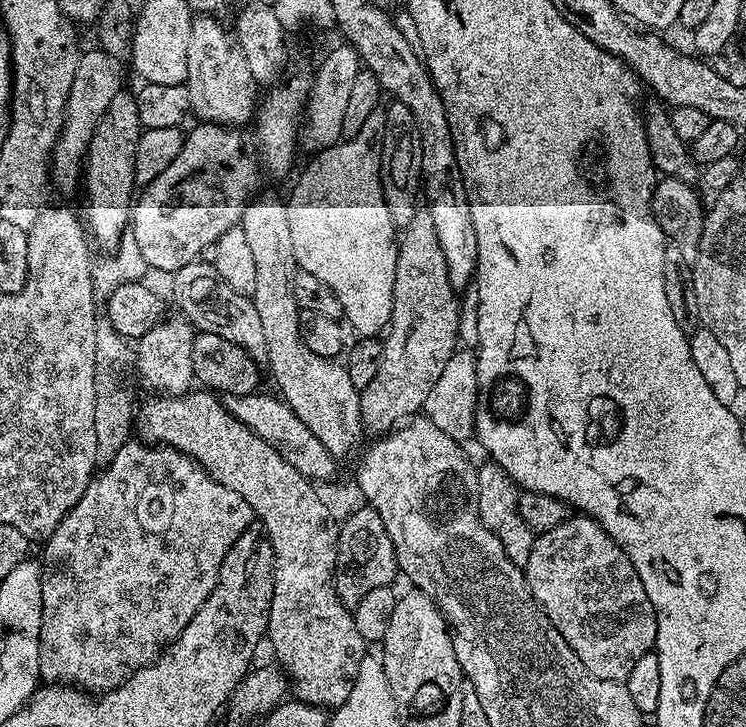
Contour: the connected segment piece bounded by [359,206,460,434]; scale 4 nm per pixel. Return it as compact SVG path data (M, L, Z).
M420 206L414 215L408 217L398 236L396 249L396 269L392 289L392 318L388 321L386 335L383 337L382 363L374 382L359 393L360 423L365 429L376 434L387 434L401 422L417 415L423 409L427 395L442 374L443 367L457 351L456 331L460 328L460 308L456 305L457 293L450 286L446 260L442 258L442 248L438 246L438 232L434 230L434 220L430 218L427 207Z

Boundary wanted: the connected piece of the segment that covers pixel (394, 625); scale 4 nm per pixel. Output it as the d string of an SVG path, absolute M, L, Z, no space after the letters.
M409 590L397 599L382 647L386 682L390 682L390 694L394 694L397 706L414 703L416 695L431 684L436 688L456 688L462 682L456 642L448 621L425 592Z

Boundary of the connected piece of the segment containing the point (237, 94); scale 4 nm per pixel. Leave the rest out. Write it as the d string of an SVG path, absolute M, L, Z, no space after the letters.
M193 15L190 34L190 58L186 81L186 104L200 122L236 126L253 119L258 108L254 70L246 62L235 35L223 28L214 16Z

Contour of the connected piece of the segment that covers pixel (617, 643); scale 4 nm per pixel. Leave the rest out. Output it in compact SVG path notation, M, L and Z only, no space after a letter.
M572 514L553 529L539 533L533 539L530 558L522 571L528 591L591 676L597 676L599 680L627 681L638 658L655 649L656 611L652 609L646 586L642 586L642 578L638 578L638 570L634 570L627 554L596 520L583 514Z

